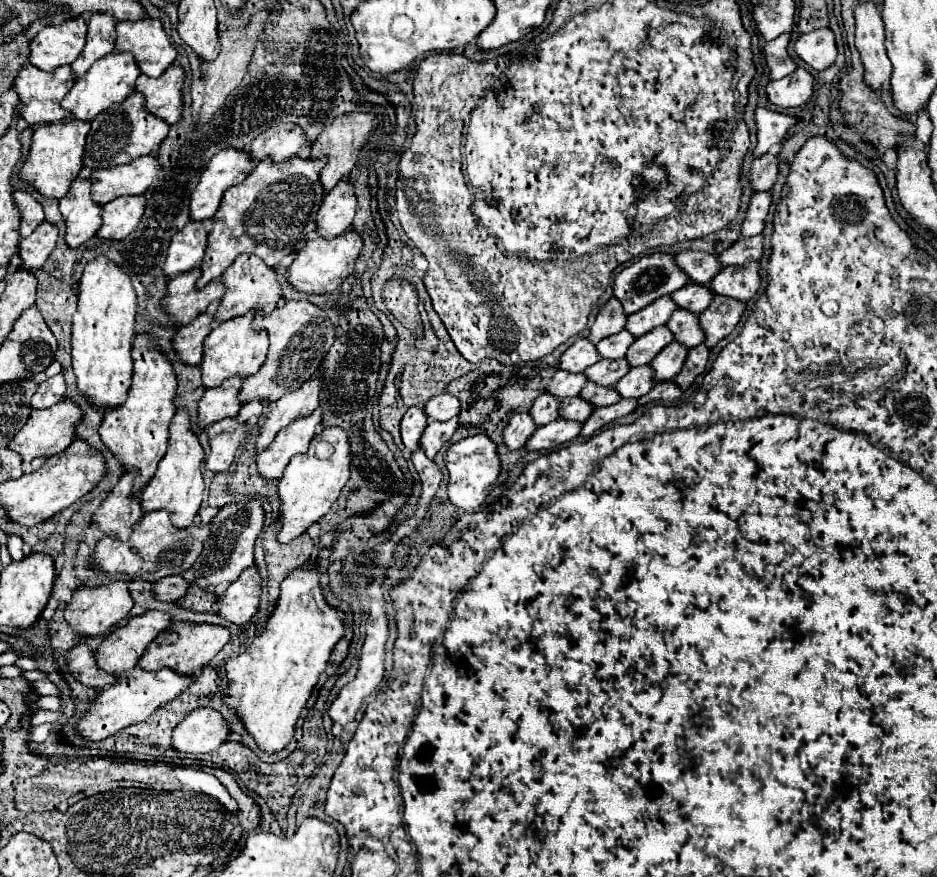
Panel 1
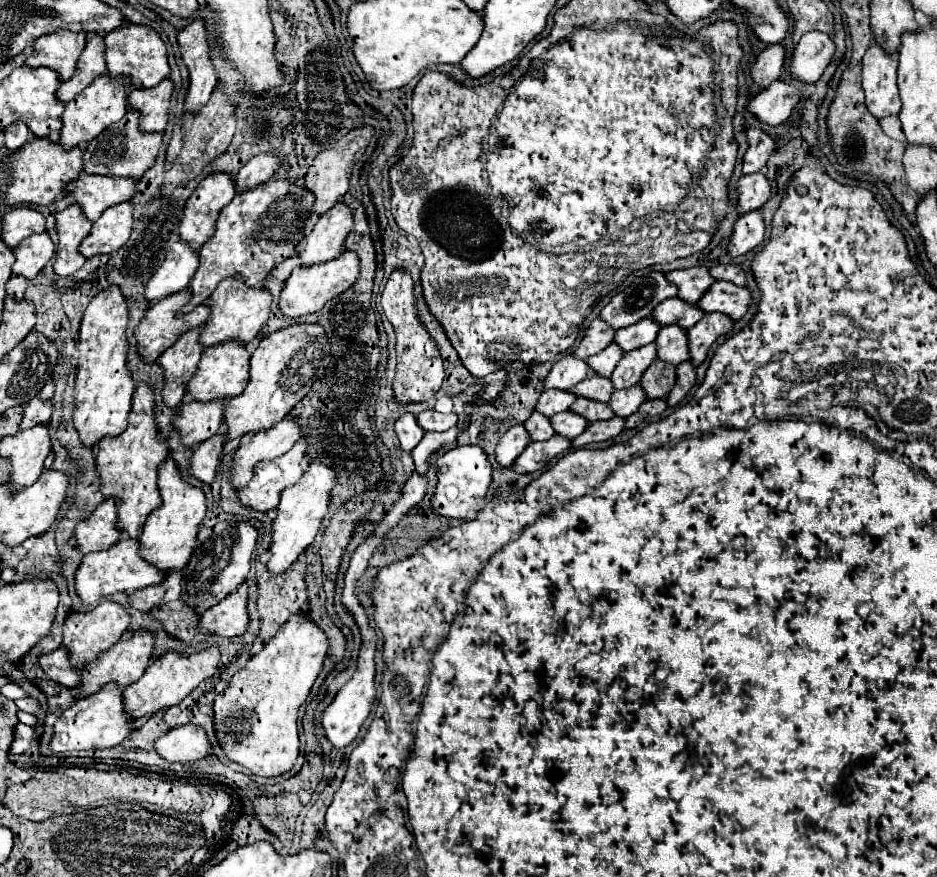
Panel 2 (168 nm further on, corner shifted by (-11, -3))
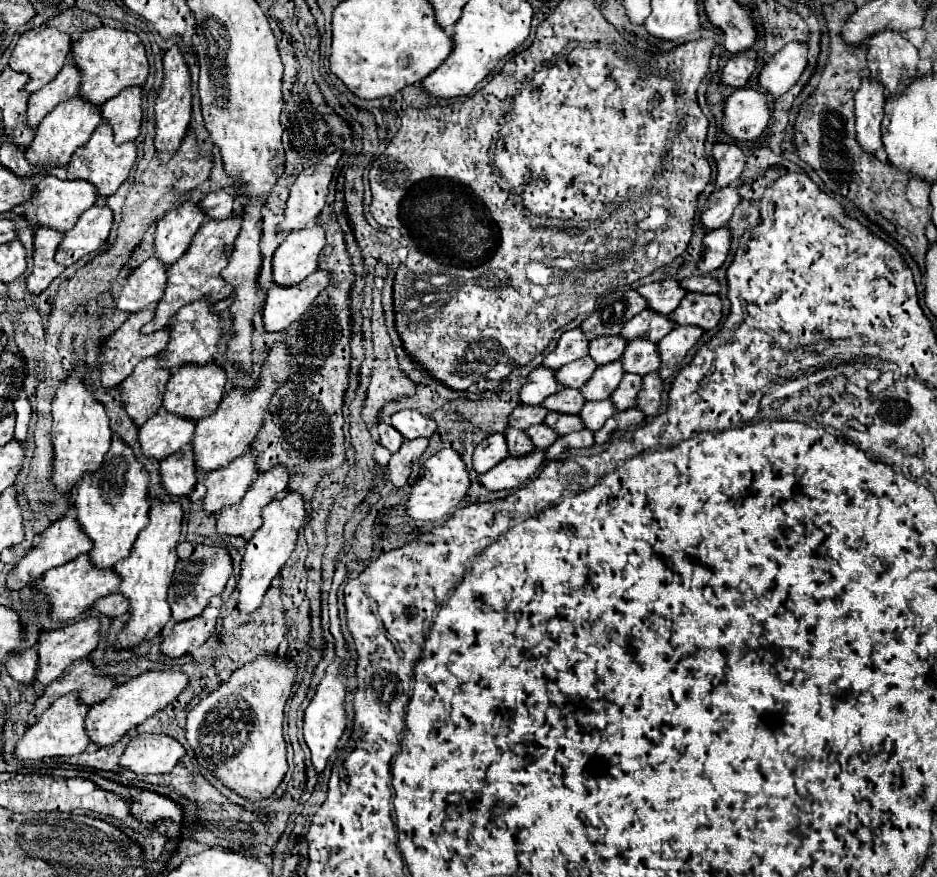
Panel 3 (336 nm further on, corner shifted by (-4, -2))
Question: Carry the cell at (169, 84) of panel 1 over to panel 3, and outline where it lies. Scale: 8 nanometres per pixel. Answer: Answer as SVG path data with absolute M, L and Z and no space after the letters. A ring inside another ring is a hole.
M125 88L125 92L119 92L117 98L107 100L101 106L101 116L113 128L113 138L117 144L133 142L139 136L143 118L141 88Z

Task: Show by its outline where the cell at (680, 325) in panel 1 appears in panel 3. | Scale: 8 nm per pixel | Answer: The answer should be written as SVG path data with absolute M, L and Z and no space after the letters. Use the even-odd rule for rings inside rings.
M637 338L637 340L629 342L621 356L621 366L625 372L639 374L639 376L655 372L659 368L657 346L645 338Z

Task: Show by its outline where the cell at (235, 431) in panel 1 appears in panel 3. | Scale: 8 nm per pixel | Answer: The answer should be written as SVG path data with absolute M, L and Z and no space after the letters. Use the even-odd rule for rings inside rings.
M191 446L181 448L177 454L161 460L159 466L161 486L169 496L187 496L197 484L197 470Z

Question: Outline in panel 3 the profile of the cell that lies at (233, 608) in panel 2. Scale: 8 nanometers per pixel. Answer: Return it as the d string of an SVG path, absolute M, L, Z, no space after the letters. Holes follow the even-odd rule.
M213 596L209 606L197 618L177 622L173 628L163 632L159 652L169 658L181 658L193 648L203 646L207 638L213 636L219 612L221 612L221 596Z

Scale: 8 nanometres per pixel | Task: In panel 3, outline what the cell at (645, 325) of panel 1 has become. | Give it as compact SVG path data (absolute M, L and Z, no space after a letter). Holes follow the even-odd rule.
M605 336L589 342L589 356L597 360L597 366L611 364L621 358L627 342L621 336Z

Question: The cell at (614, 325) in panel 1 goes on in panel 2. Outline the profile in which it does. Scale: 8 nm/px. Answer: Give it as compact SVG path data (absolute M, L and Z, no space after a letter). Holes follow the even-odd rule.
M596 317L592 323L590 323L590 327L586 329L586 335L584 335L584 339L580 341L580 345L574 349L574 355L576 357L590 357L590 355L594 355L594 353L598 353L598 351L602 351L602 349L606 349L612 341L614 341L614 329L612 329L612 325L608 325L604 319L600 319L600 317Z

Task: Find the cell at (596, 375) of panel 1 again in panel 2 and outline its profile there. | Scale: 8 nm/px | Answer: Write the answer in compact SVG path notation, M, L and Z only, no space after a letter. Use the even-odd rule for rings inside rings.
M590 375L584 381L580 381L578 385L574 385L572 391L580 397L590 397L596 401L608 401L608 397L614 393L614 385L608 377Z

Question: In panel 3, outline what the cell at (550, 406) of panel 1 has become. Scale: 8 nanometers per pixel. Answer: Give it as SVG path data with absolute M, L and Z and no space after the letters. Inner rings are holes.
M509 428L509 430L505 430L505 438L507 438L509 456L527 456L527 454L531 454L535 450L535 446L531 444L531 440L525 438L523 430Z

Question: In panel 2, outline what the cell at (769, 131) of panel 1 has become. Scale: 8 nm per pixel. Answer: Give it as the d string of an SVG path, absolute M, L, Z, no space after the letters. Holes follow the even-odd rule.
M750 127L746 131L748 135L748 153L744 155L744 173L756 173L760 171L766 161L770 159L770 155L776 151L776 139L770 137L766 131L762 131L760 127Z

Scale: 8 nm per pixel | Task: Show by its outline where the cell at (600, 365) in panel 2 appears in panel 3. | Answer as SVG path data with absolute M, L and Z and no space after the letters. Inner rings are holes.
M585 356L581 360L575 360L573 364L565 364L565 368L559 368L555 372L555 380L563 388L581 388L591 378L595 368L597 364L589 356Z

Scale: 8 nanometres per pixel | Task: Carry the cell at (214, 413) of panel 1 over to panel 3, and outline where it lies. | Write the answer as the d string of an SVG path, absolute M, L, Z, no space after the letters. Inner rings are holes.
M163 408L149 418L139 428L139 444L143 456L163 460L175 452L179 452L185 444L191 442L195 422L187 418L173 416Z

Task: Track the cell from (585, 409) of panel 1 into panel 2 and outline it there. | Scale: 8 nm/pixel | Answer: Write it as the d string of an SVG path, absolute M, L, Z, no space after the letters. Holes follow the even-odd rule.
M568 409L568 411L556 413L552 417L552 427L554 427L554 431L558 435L564 435L568 439L574 439L574 437L578 437L588 427L588 423L584 421L584 417L580 417L578 413L572 413Z

